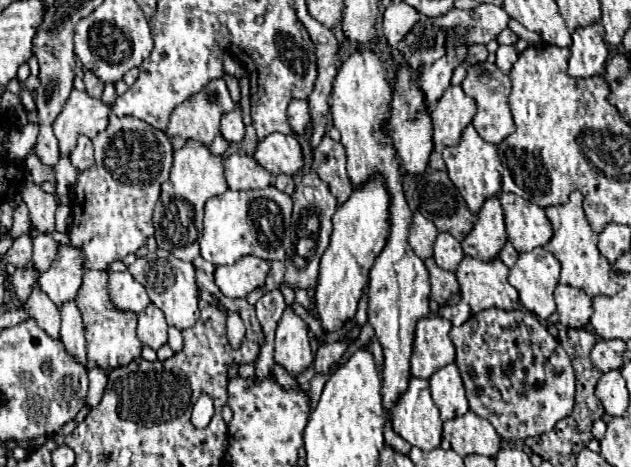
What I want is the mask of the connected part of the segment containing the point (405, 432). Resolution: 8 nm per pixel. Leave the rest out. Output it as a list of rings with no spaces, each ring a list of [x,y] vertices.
[[[411,377],[407,391],[391,407],[391,425],[407,443],[429,451],[441,445],[441,417],[431,399],[429,383]]]

